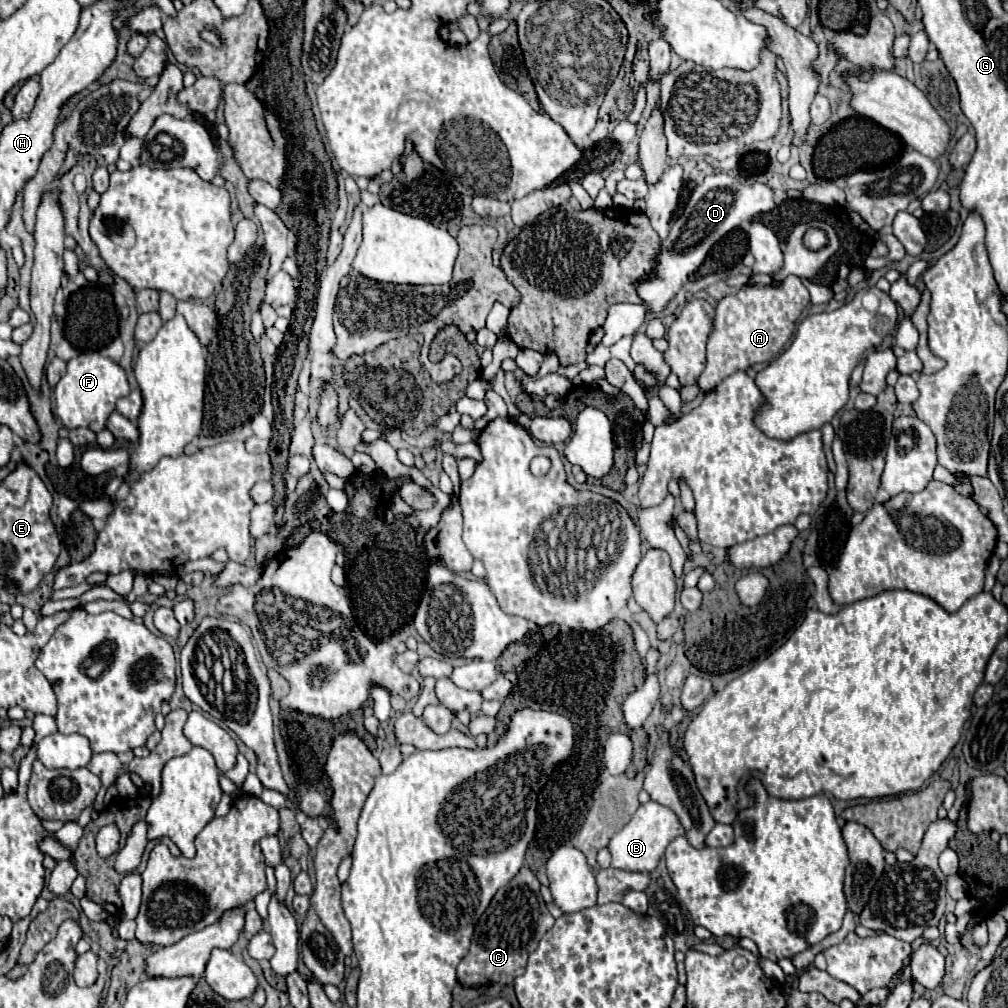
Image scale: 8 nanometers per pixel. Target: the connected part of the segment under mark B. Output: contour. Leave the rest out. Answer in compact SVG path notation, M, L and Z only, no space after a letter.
M648 800L646 804L640 804L632 820L610 840L608 848L612 852L612 866L622 868L628 872L650 872L656 868L660 858L664 856L664 848L676 838L682 836L684 828L680 820L676 818L674 810L668 806L660 806L654 800Z

